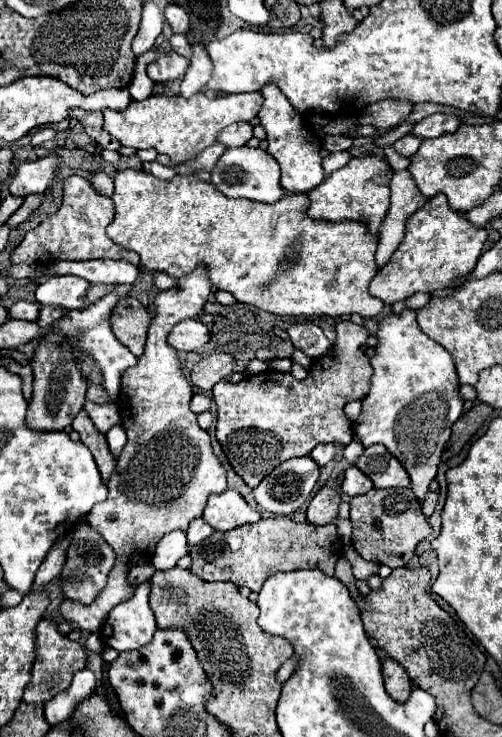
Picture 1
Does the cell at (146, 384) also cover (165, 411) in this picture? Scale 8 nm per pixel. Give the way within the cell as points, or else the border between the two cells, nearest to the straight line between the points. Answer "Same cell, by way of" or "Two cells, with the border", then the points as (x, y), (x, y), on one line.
Same cell, by way of (161, 391)

